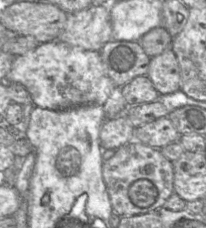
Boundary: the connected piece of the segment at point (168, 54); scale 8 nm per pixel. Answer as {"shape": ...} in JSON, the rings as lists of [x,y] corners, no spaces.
{"shape":[[[171,48],[151,58],[147,76],[160,95],[181,90],[180,68]]]}

